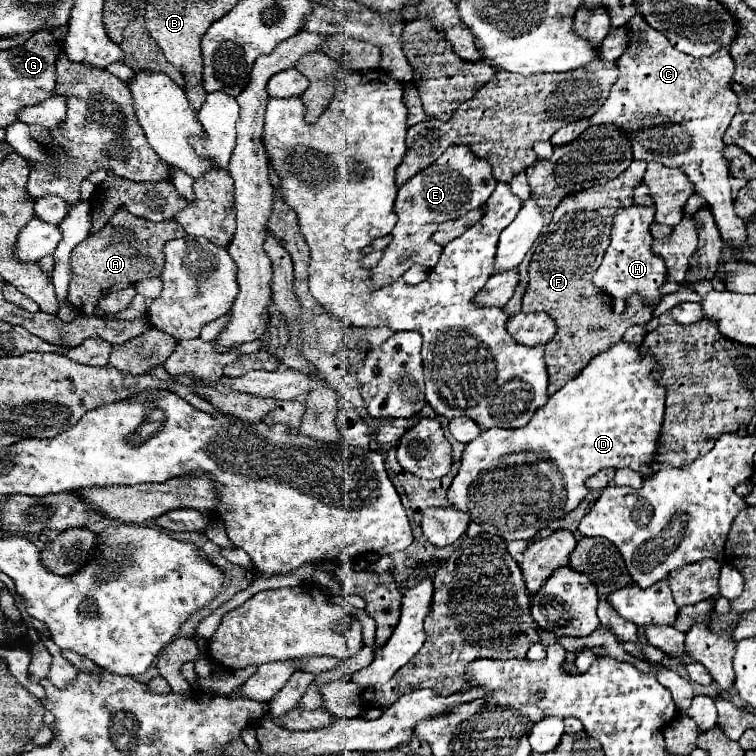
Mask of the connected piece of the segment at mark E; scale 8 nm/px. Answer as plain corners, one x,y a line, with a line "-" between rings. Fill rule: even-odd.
466,144
450,146
434,164
430,164
424,172
416,174
400,188
394,202
394,214
398,216
396,228
392,230
394,240
384,250
378,266
372,268
372,284
380,286
392,282
414,264
432,268
442,252
442,248
432,242
432,232
438,228
438,224
484,206
496,184
498,182
492,176
492,166
488,160
476,156

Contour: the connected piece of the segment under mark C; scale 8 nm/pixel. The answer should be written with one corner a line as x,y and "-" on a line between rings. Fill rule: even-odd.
636,4
636,12
632,22
628,22
632,44
628,44
628,52
618,58
620,78
612,86
600,112
590,118
590,124
616,124
624,128
632,140
636,160
656,160
664,162
668,168
680,168
694,182
696,192
706,198
722,240
744,248
748,234
744,220
734,212
728,162
722,156
724,132
738,110
738,98
730,86
734,74
730,50
720,48
708,58
678,52
662,32
646,24
640,14
640,4
-
644,124
654,126
644,128

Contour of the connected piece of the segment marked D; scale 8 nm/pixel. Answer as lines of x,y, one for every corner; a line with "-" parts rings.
624,340
612,344
608,350
594,356
592,362
574,380
570,380
562,390
558,390
554,396
550,396
548,404
544,408
540,408
524,428
516,428
516,430
490,428
490,430
484,430
476,440
468,442
466,450
462,454
460,470
458,470
458,474
452,482
452,488
448,490
450,506
468,512
474,518
474,522
480,524
484,528
484,532
488,532
488,534
496,534
504,540
532,540
542,528
546,528
554,520
564,518
568,512
572,512
584,500
584,496
588,494
588,488
584,486
584,480
588,476
596,474
602,468
632,468
632,470
638,470
642,464
654,464
658,438
660,438
660,428
662,428
662,422
664,422
664,400
666,400
666,388
652,376
652,372
658,372
658,370
660,370
660,364
656,362
656,358
642,356
640,344
624,342

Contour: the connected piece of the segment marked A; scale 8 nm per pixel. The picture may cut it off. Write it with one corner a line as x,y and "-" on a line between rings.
120,210
98,234
90,234
72,250
68,302
80,314
90,314
104,294
128,288
144,278
160,276
164,268
164,244
184,236
186,232
176,220
150,222
132,216
128,210

